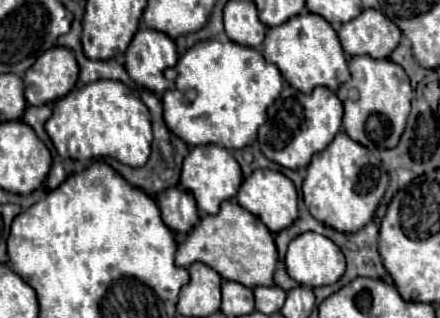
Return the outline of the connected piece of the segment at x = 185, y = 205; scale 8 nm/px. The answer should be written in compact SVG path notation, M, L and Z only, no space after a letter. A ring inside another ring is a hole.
M178 186L166 188L164 192L160 192L156 196L156 204L160 208L164 224L168 224L168 228L174 230L174 232L186 234L200 220L196 202L192 200L192 196L188 196L188 192L184 192Z

